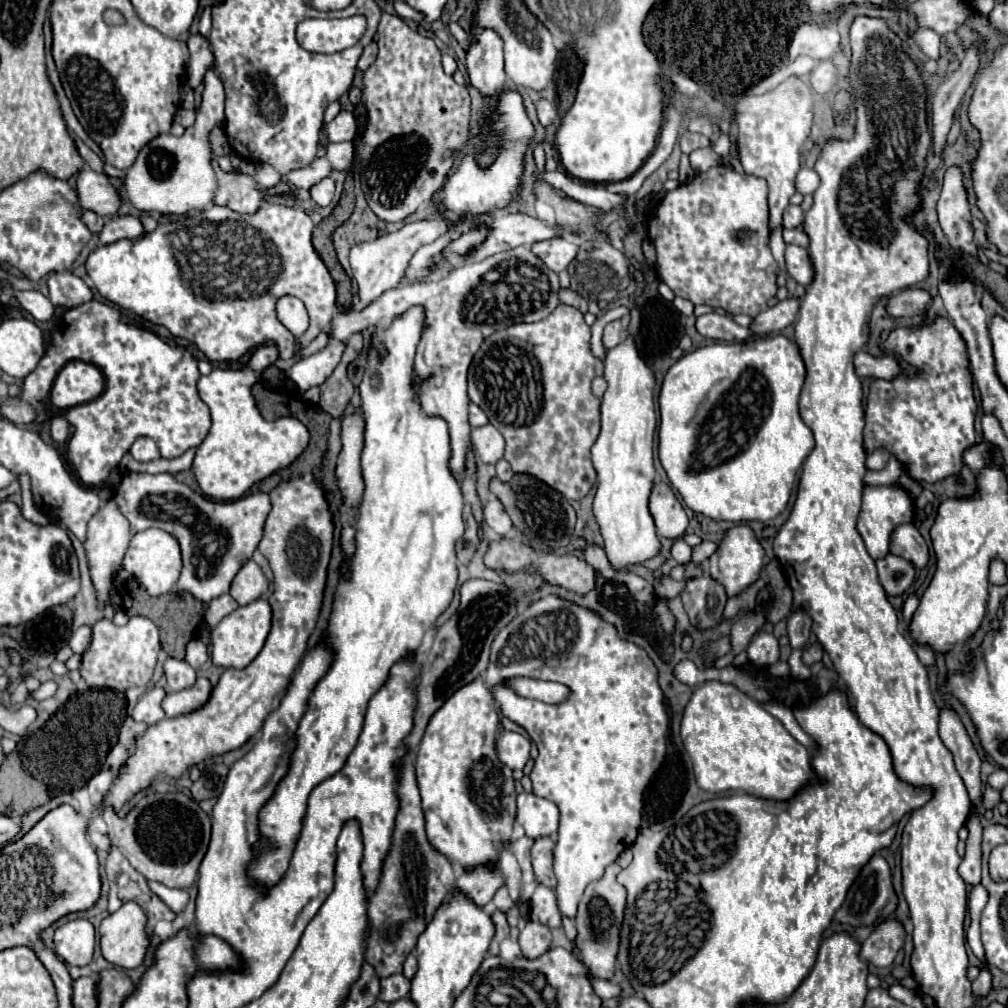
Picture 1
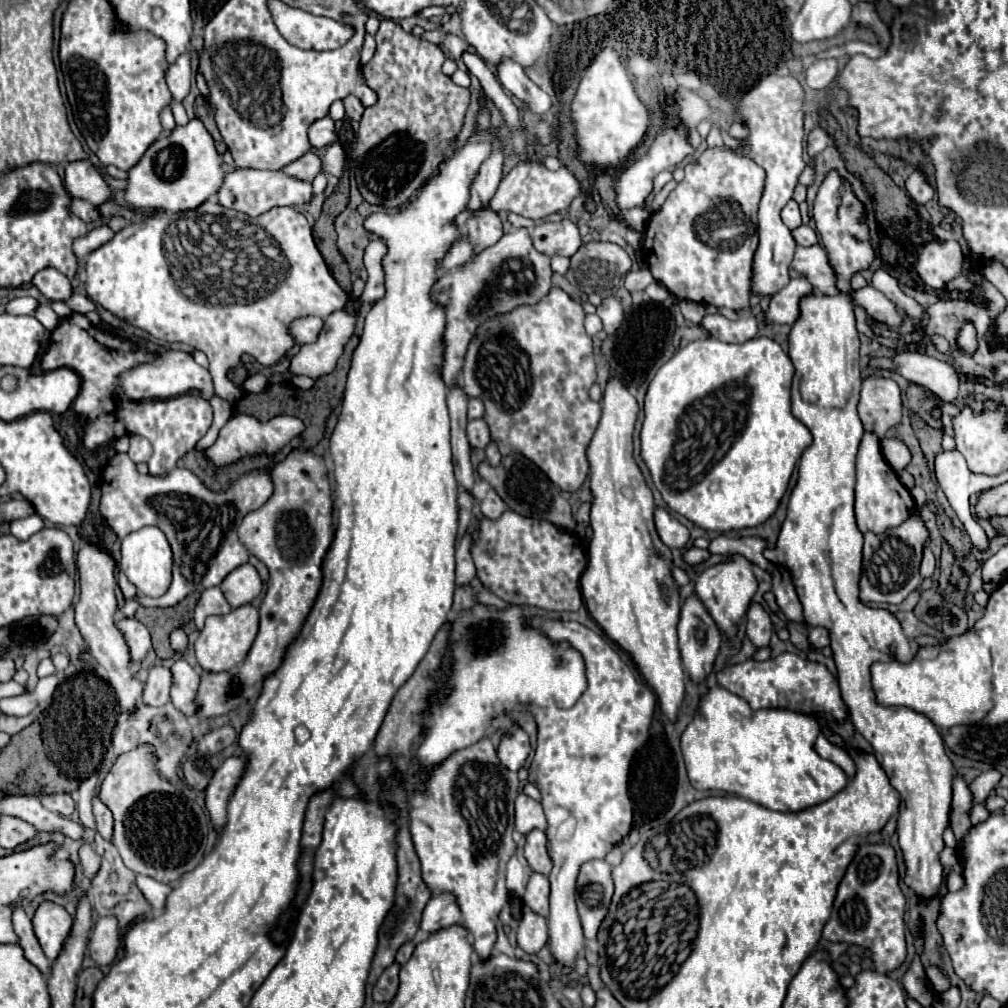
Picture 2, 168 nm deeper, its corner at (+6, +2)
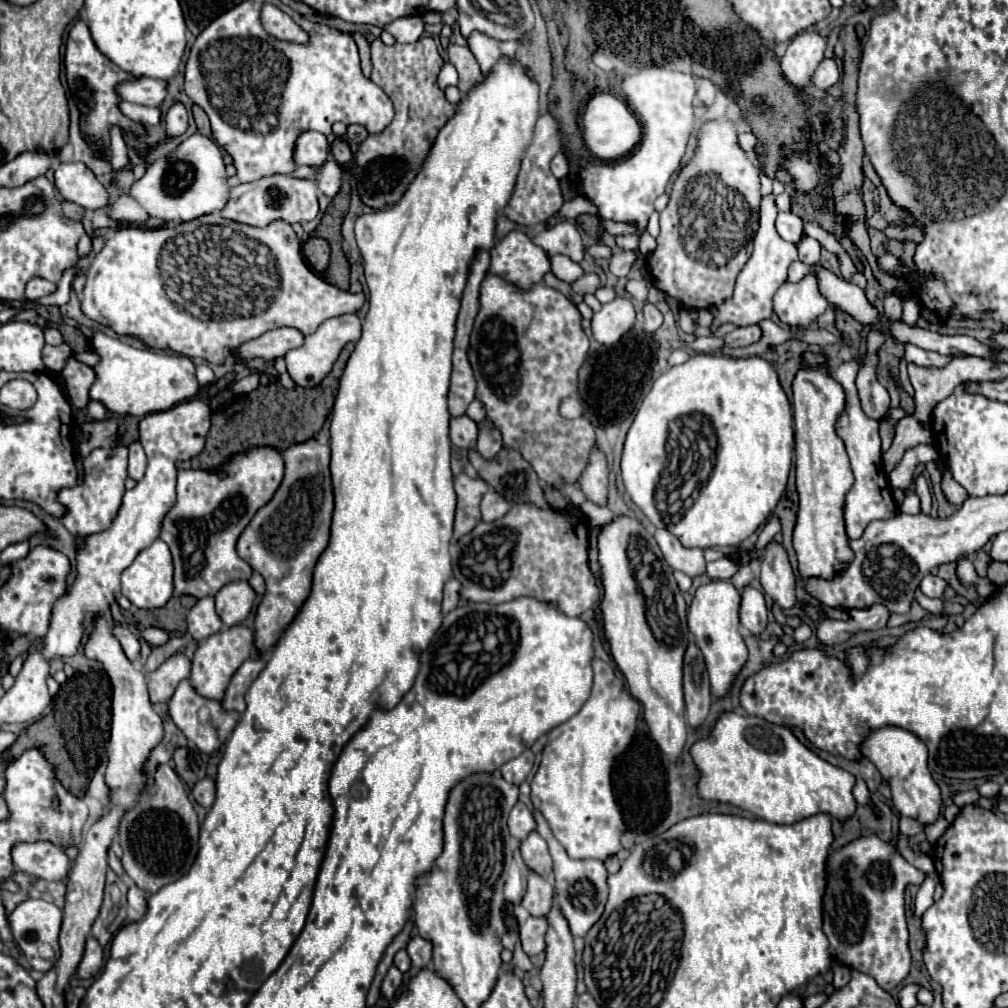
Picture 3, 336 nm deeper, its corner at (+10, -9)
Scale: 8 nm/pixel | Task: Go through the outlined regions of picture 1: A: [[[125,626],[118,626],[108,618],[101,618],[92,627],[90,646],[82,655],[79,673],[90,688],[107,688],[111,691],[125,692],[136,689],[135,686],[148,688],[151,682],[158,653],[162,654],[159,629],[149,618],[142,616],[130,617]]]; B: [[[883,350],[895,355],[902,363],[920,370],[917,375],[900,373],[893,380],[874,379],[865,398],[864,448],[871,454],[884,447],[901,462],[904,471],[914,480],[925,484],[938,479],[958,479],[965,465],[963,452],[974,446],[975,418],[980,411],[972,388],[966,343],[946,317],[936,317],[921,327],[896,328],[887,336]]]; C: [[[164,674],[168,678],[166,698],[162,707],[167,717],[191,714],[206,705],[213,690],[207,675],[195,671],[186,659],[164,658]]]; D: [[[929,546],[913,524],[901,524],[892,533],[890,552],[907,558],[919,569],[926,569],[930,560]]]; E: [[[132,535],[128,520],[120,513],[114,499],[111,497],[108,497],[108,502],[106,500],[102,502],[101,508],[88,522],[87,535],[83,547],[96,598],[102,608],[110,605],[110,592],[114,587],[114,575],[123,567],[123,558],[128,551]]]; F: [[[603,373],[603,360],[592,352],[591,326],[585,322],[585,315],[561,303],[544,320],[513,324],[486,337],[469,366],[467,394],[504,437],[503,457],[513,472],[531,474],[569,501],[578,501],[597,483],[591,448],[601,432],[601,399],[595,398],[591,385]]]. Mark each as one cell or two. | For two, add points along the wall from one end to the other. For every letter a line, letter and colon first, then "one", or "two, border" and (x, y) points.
A: one
B: one
C: two, border (198, 673), (195, 682), (190, 687), (178, 691), (167, 691)
D: one
E: one
F: one

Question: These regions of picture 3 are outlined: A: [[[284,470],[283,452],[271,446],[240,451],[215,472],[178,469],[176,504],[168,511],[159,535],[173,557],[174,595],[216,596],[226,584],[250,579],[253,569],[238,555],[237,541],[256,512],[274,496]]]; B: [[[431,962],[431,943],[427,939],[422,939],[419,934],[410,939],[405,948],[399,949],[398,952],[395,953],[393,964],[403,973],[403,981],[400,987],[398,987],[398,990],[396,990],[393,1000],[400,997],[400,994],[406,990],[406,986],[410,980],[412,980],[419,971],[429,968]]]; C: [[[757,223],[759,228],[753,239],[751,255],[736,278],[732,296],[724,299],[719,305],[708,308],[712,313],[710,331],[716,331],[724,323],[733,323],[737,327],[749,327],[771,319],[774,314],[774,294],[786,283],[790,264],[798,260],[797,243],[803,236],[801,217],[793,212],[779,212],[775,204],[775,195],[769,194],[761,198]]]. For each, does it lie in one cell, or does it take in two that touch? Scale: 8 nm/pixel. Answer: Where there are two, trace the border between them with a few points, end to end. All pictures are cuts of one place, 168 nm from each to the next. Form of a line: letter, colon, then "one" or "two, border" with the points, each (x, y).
A: one
B: two, border (405, 948), (410, 959), (410, 966), (403, 973)
C: two, border (779, 212), (774, 219), (775, 231), (785, 240), (796, 244)

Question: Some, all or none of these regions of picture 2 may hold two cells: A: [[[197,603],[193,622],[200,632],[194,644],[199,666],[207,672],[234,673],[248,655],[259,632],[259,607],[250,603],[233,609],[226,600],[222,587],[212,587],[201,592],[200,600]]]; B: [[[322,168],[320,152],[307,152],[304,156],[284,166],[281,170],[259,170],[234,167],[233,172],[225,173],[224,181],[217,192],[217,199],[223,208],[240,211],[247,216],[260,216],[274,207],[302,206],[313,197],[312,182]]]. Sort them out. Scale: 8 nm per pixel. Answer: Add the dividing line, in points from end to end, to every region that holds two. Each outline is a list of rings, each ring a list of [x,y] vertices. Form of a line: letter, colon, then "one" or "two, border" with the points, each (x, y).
A: two, border (232, 610), (222, 614), (208, 615), (199, 631)
B: two, border (280, 171), (296, 179), (311, 183)

